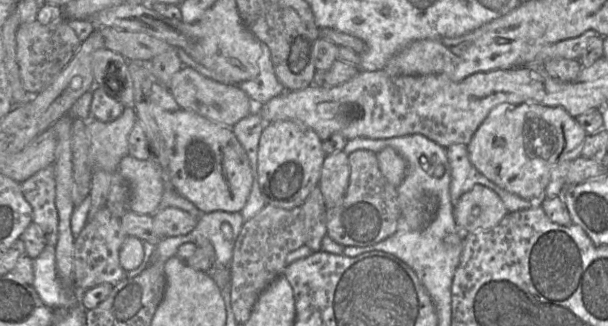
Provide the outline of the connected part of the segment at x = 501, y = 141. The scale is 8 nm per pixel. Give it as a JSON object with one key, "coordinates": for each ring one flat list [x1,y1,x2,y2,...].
{"coordinates":[[522,103,512,105,498,117,487,117,466,146,470,162,486,178,507,192,539,202,555,167,565,160,572,160,587,135,576,119,561,107]]}

